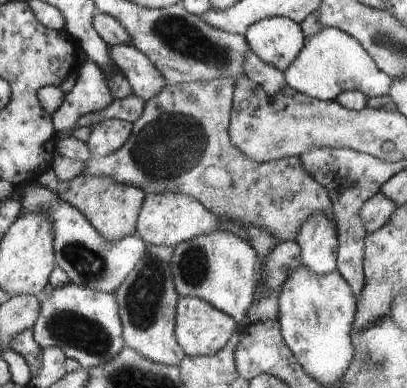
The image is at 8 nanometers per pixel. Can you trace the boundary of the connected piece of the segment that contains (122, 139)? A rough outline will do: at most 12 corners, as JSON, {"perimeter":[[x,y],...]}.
{"perimeter":[[119,119],[93,126],[87,144],[93,156],[123,148],[134,123]]}

